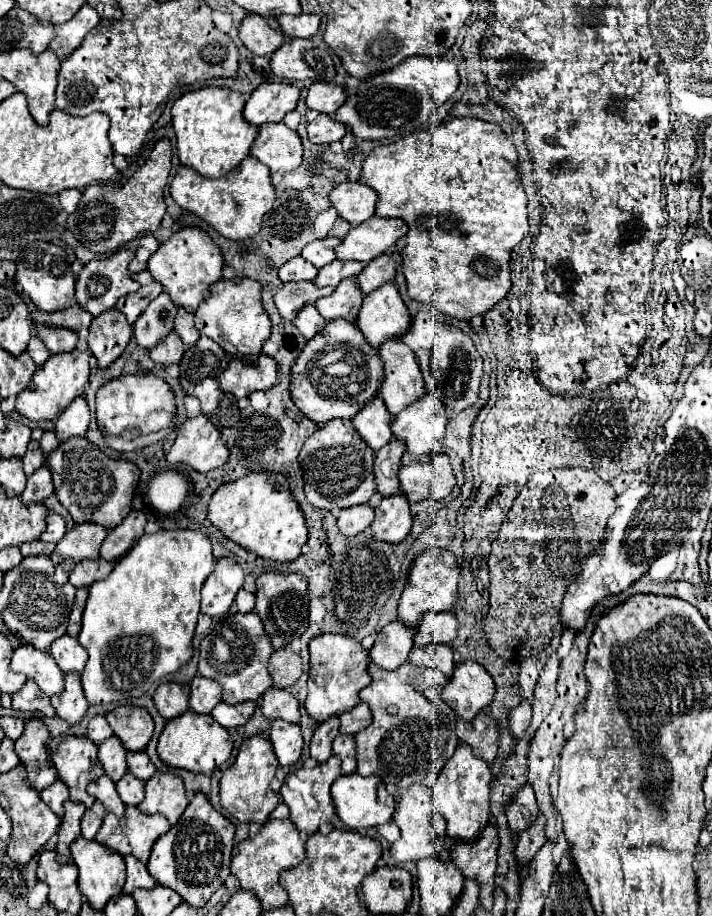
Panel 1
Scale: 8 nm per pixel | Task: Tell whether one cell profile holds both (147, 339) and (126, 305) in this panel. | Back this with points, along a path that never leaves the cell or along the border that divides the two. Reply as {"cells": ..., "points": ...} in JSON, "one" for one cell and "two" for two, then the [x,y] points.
{"cells":"two","points":[[132,324],[147,308],[147,305],[150,305],[164,290]]}

